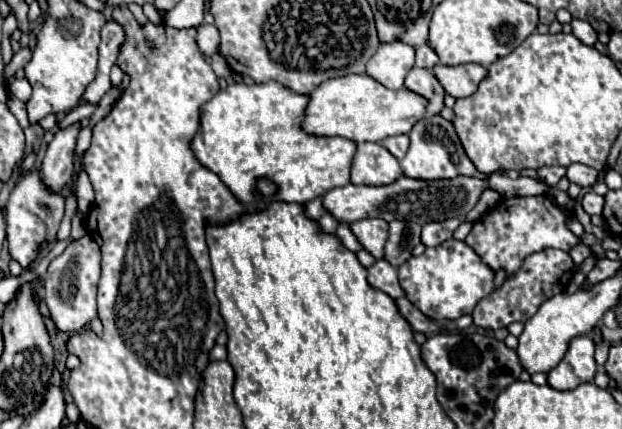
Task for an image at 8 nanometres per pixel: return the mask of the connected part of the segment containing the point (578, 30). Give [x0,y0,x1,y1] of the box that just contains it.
[571,18,597,46]

